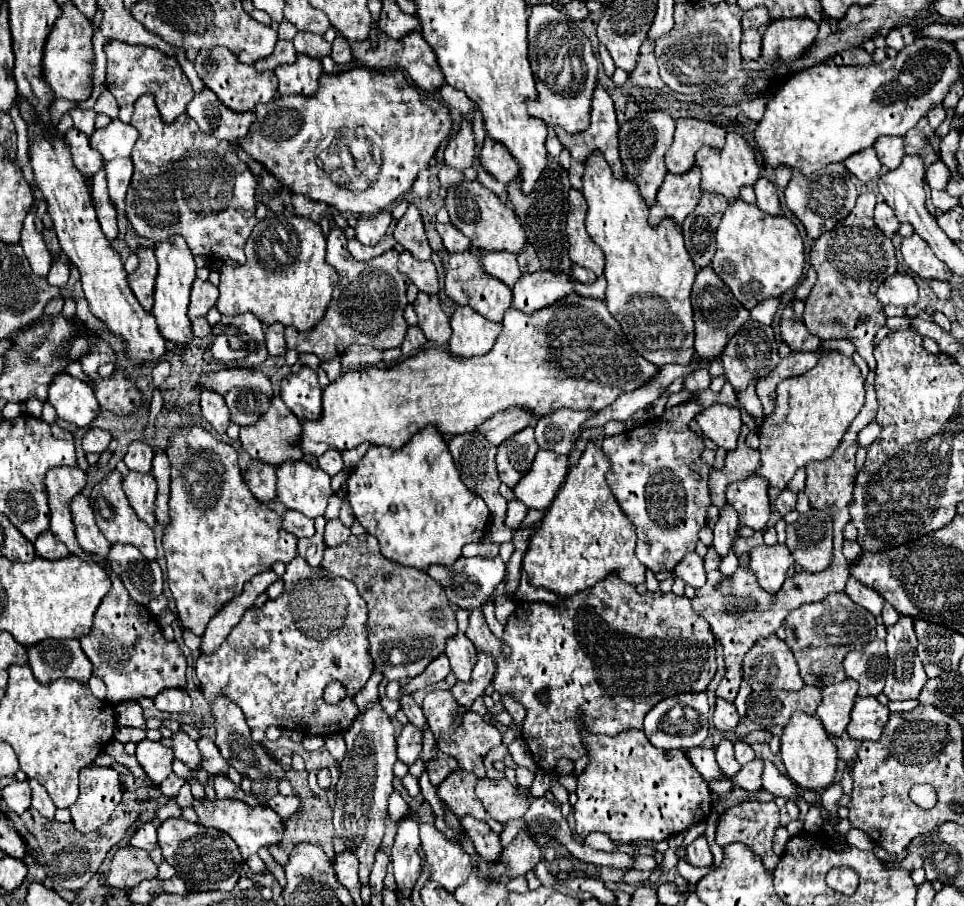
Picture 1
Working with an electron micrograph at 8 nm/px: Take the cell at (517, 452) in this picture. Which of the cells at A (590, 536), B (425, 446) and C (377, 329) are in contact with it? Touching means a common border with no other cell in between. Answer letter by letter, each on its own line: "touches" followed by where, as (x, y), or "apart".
A: apart
B: apart
C: apart

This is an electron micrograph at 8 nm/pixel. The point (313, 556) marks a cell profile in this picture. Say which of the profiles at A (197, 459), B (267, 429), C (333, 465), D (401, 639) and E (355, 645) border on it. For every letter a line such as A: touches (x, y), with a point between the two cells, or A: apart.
A: touches (296, 546)
B: apart
C: apart
D: touches (323, 556)
E: touches (308, 562)

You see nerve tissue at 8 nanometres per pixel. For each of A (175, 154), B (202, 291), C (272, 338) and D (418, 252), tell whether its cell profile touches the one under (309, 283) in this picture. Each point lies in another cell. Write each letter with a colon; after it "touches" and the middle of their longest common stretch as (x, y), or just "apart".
A: touches (244, 250)
B: touches (218, 295)
C: touches (276, 323)
D: apart

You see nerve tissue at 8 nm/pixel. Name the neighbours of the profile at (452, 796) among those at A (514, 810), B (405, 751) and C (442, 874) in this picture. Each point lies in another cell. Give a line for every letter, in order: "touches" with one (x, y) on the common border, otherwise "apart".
A: touches (479, 799)
B: apart
C: apart

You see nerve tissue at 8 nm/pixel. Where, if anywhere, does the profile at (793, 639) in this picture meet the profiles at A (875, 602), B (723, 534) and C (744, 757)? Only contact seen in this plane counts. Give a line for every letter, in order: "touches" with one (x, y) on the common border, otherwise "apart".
A: touches (859, 605)
B: apart
C: apart

